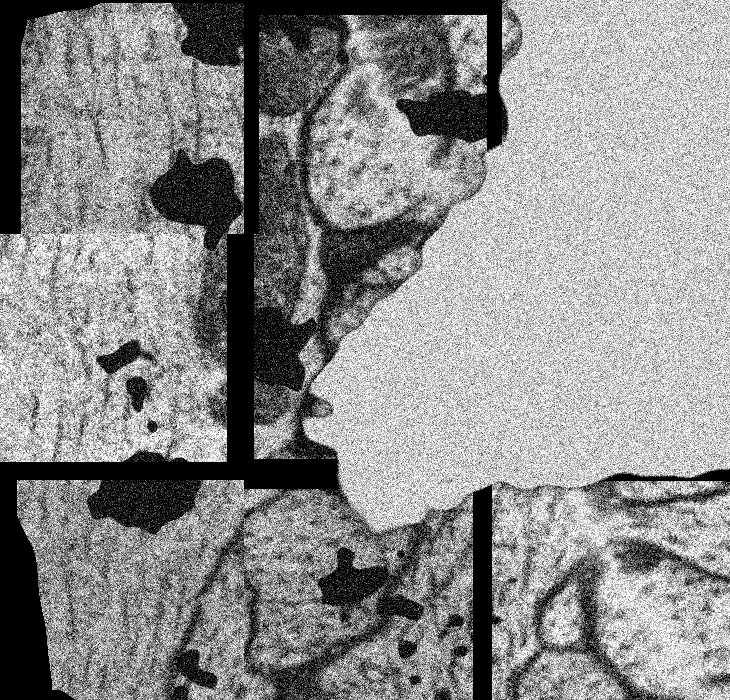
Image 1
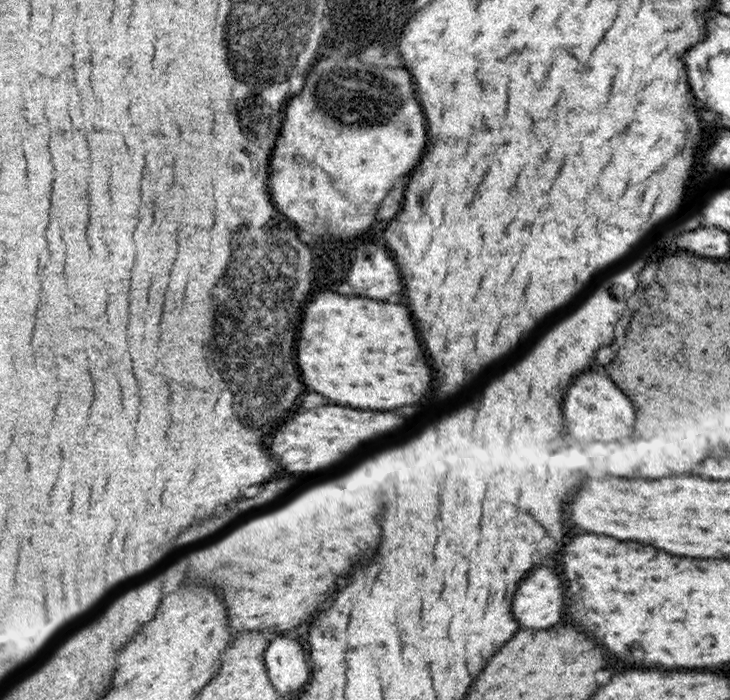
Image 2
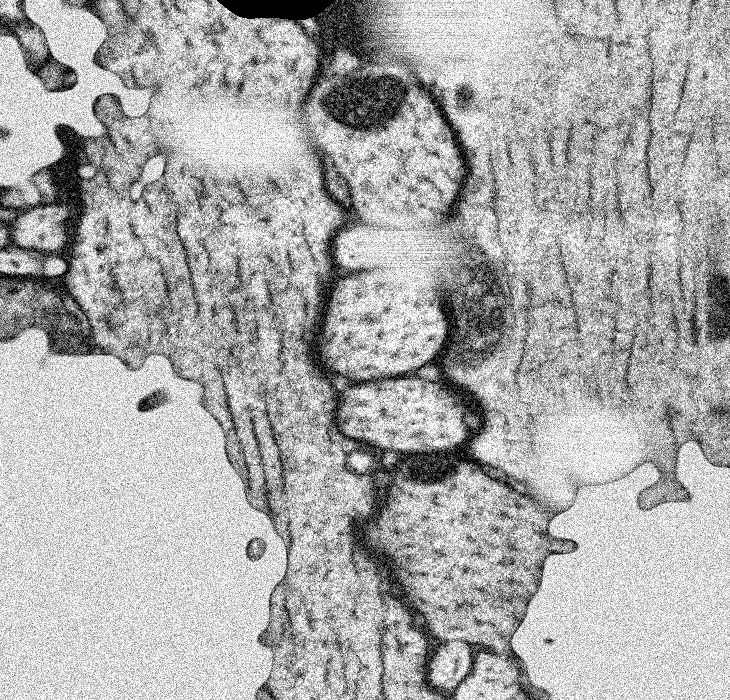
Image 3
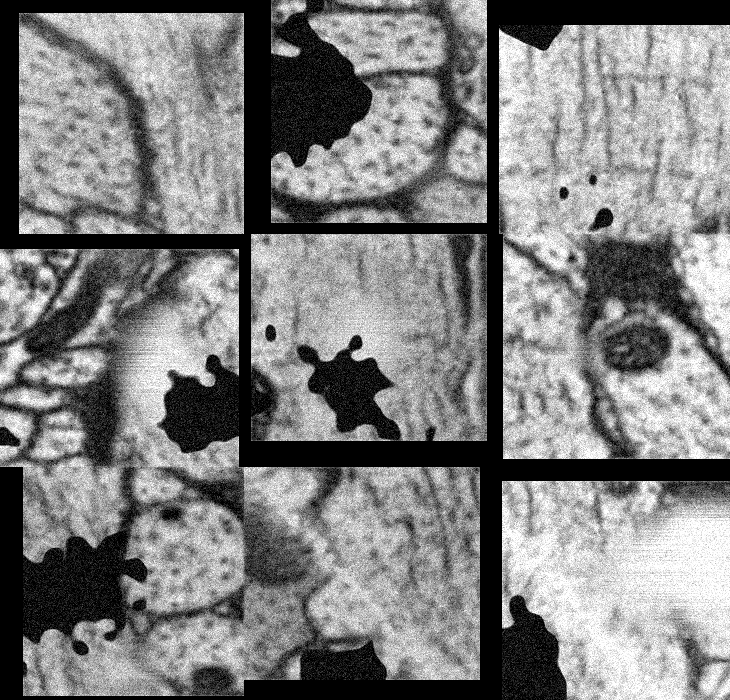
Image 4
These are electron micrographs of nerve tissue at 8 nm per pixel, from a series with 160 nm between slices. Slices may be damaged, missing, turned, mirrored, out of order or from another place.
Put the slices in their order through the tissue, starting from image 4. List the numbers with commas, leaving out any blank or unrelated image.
4, 3, 2, 1

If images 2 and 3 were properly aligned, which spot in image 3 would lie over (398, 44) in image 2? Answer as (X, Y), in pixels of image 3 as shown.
(322, 36)

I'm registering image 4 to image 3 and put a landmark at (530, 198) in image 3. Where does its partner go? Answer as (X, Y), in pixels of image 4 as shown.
(550, 231)

